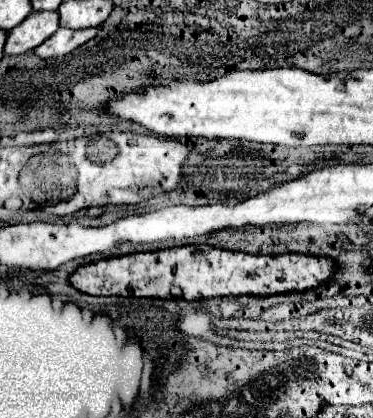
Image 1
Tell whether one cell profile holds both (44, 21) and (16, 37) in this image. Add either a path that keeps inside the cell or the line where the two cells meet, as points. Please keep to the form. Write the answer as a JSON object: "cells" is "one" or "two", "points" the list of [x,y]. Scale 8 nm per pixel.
{"cells":"one","points":[[39,18],[26,36]]}

